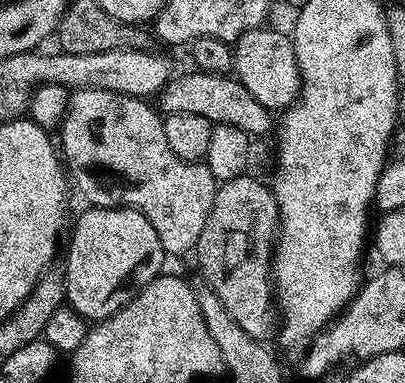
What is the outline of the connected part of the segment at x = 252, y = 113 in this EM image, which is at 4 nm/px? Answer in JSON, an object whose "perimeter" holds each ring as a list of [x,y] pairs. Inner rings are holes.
{"perimeter":[[[199,70],[179,76],[169,80],[159,93],[158,106],[163,113],[201,114],[213,124],[233,125],[252,138],[266,133],[269,135],[273,131],[274,120],[270,118],[269,109],[262,107],[235,77],[210,75]]]}

